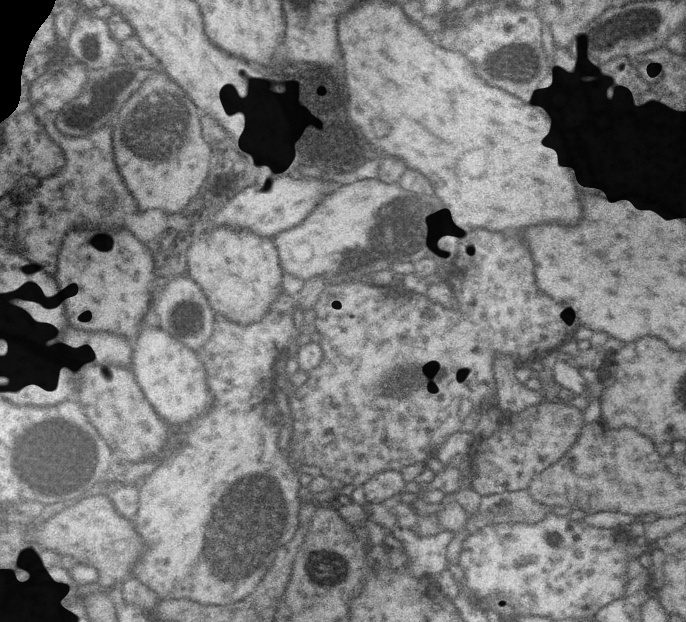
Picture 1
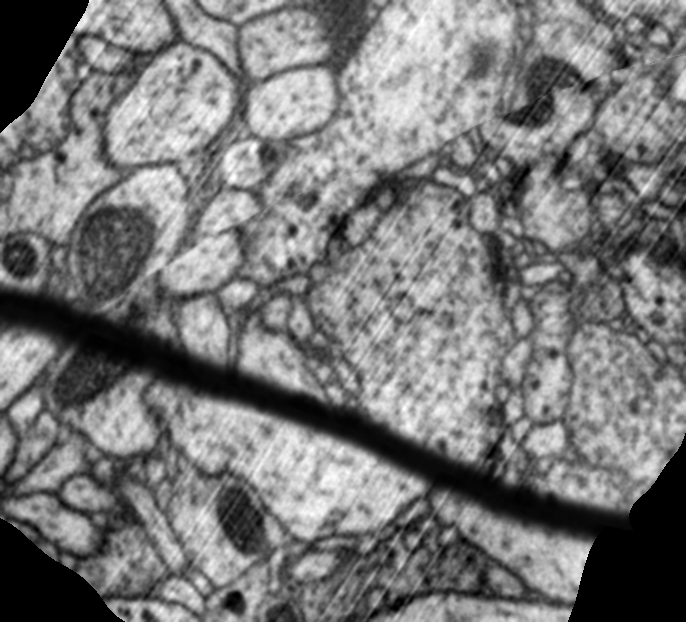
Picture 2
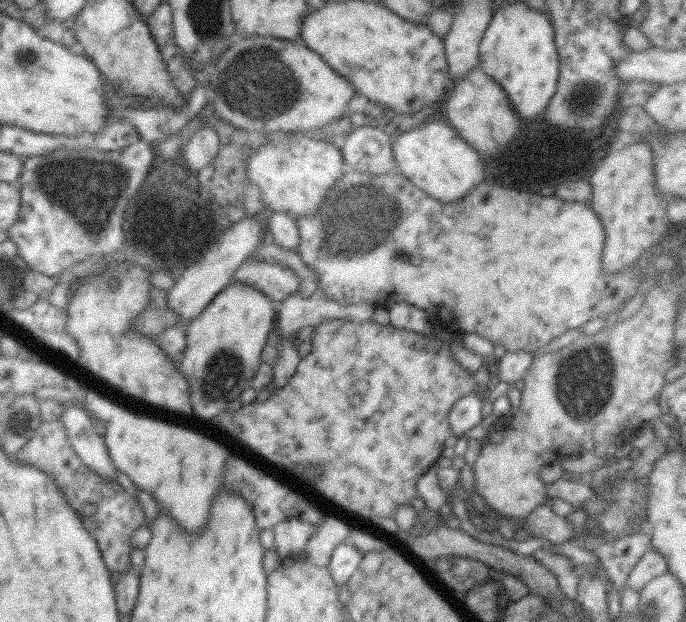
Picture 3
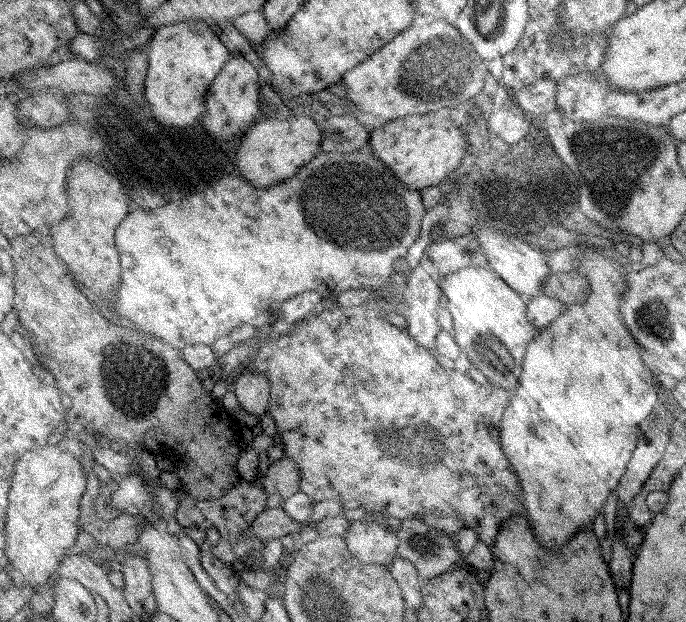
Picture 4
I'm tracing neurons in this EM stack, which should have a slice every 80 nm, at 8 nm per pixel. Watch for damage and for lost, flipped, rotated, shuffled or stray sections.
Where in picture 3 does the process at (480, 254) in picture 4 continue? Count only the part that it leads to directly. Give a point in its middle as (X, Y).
(276, 282)

